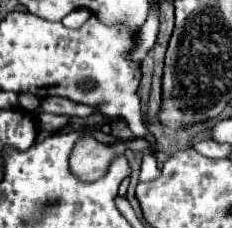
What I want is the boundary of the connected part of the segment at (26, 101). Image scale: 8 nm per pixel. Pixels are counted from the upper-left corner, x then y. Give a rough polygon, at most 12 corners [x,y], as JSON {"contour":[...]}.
{"contour":[[20,93],[18,103],[23,110],[35,111],[40,98]]}

